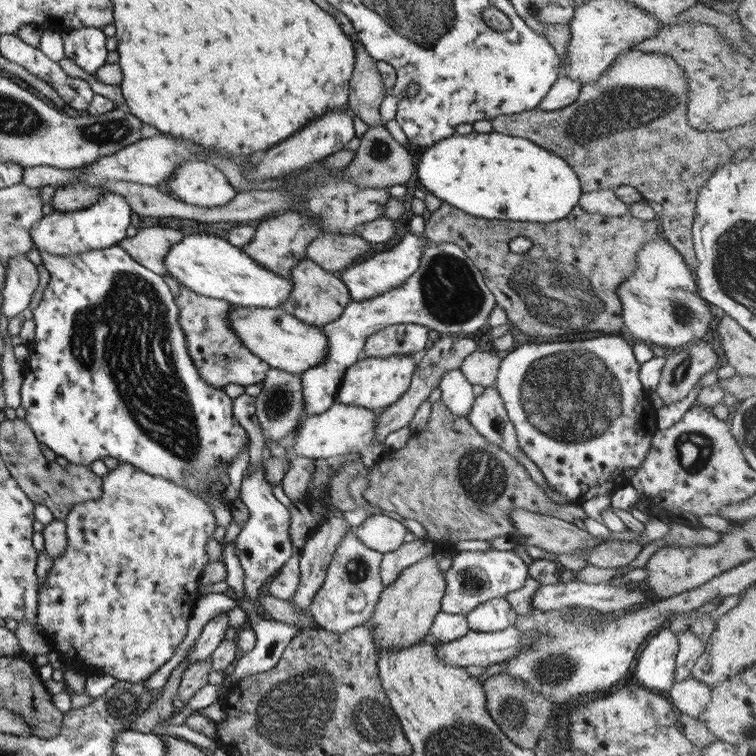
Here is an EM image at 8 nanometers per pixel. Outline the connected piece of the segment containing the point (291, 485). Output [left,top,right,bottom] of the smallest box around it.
[282,455,315,500]

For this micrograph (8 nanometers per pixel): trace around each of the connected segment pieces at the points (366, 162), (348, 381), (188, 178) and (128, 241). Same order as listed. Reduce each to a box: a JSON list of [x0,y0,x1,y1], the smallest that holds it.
[[342,124,415,187],[337,356,416,413],[169,158,237,206],[118,226,184,275]]

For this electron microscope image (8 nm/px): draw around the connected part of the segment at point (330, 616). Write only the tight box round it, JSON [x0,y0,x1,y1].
[308,527,384,632]

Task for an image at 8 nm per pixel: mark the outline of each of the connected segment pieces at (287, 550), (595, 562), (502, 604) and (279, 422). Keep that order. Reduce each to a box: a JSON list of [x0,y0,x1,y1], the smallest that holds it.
[[235,444,294,601],[587,541,644,568],[467,598,518,632],[255,368,304,443]]

